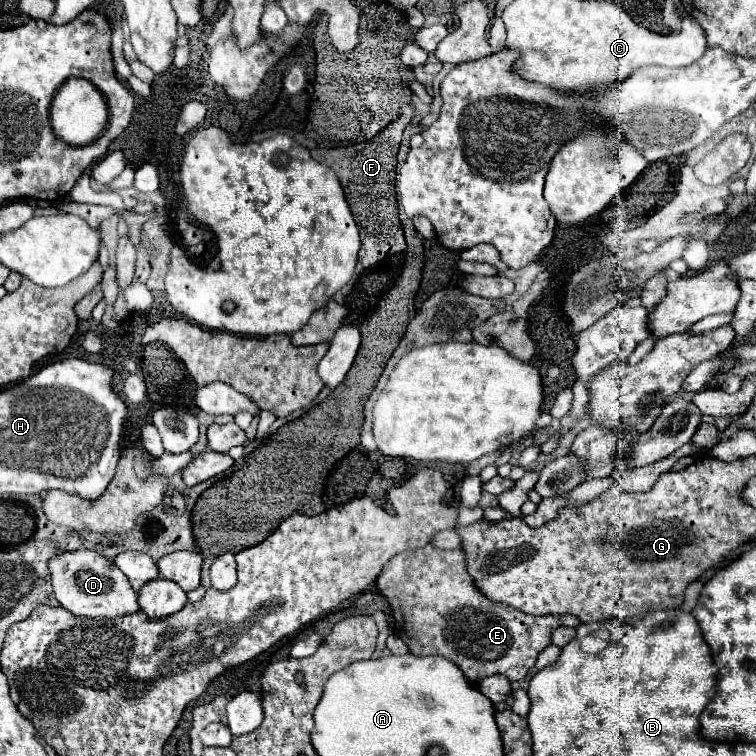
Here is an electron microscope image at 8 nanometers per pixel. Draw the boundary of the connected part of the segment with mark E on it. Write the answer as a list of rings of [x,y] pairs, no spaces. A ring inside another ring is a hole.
[[[429,544],[401,552],[399,556],[387,560],[387,566],[383,566],[377,576],[377,592],[387,598],[395,618],[395,634],[407,642],[411,654],[443,656],[455,662],[465,678],[473,684],[493,674],[503,674],[509,680],[525,678],[527,672],[535,666],[537,654],[551,644],[553,630],[561,626],[559,616],[531,616],[489,600],[473,586],[461,550],[441,550]]]

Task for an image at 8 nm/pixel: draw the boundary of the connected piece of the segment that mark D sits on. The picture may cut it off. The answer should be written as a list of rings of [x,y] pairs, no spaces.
[[[77,550],[63,552],[61,556],[51,558],[51,582],[59,604],[65,610],[71,610],[75,616],[87,618],[119,618],[125,614],[133,614],[139,610],[137,592],[131,588],[127,576],[115,568],[111,560],[93,552],[93,550]]]

